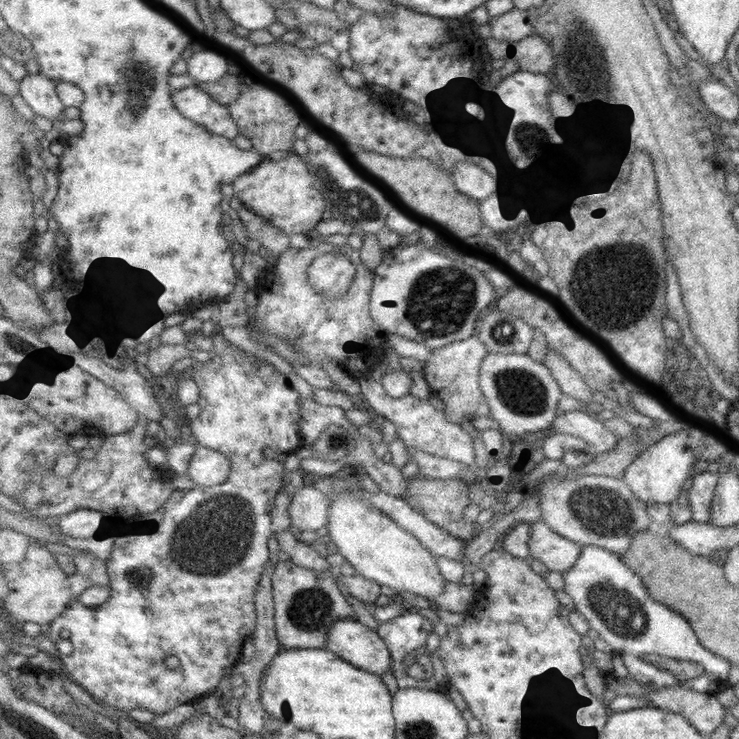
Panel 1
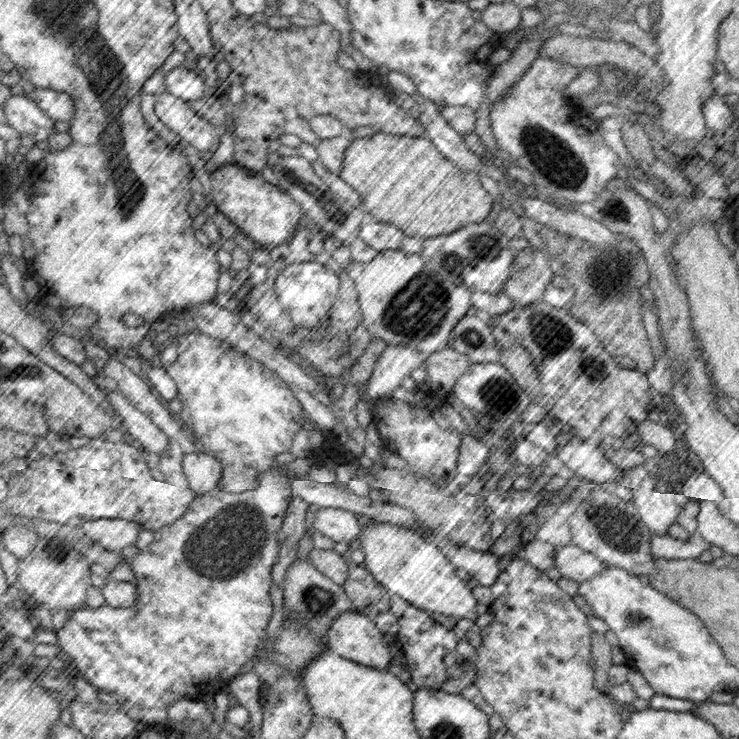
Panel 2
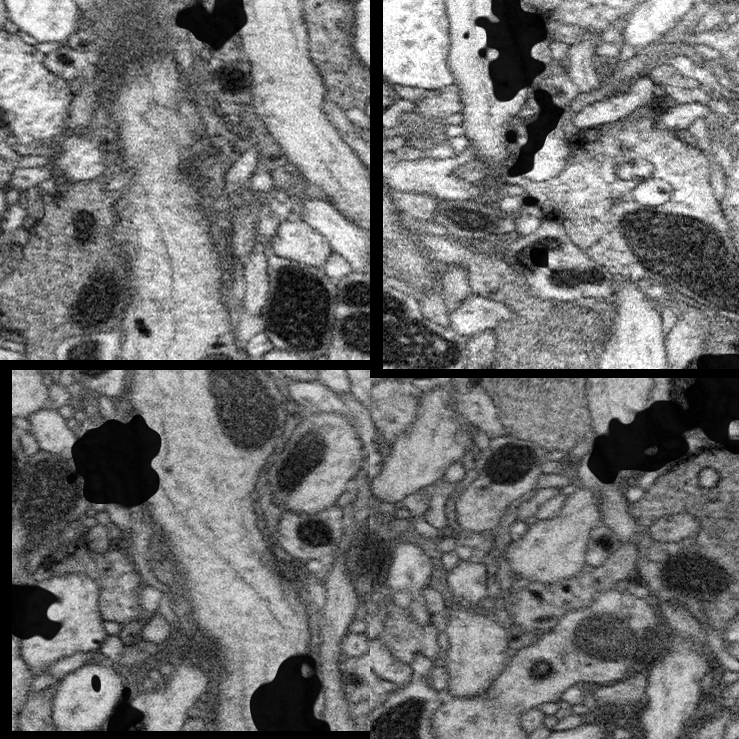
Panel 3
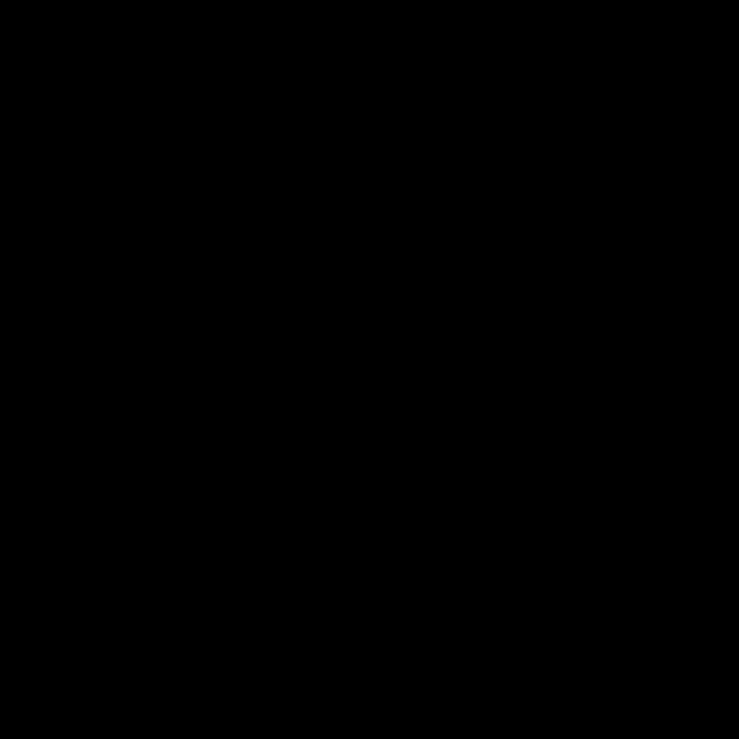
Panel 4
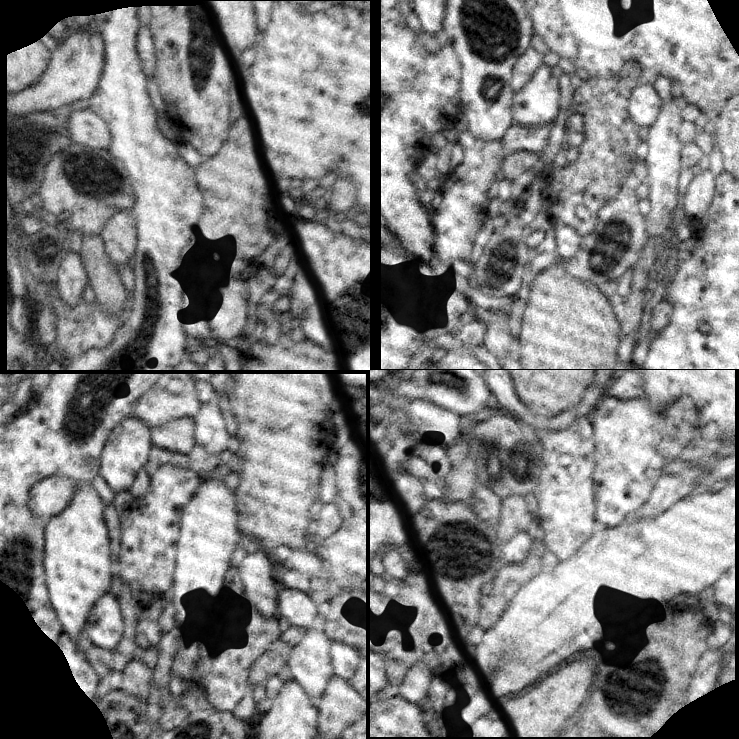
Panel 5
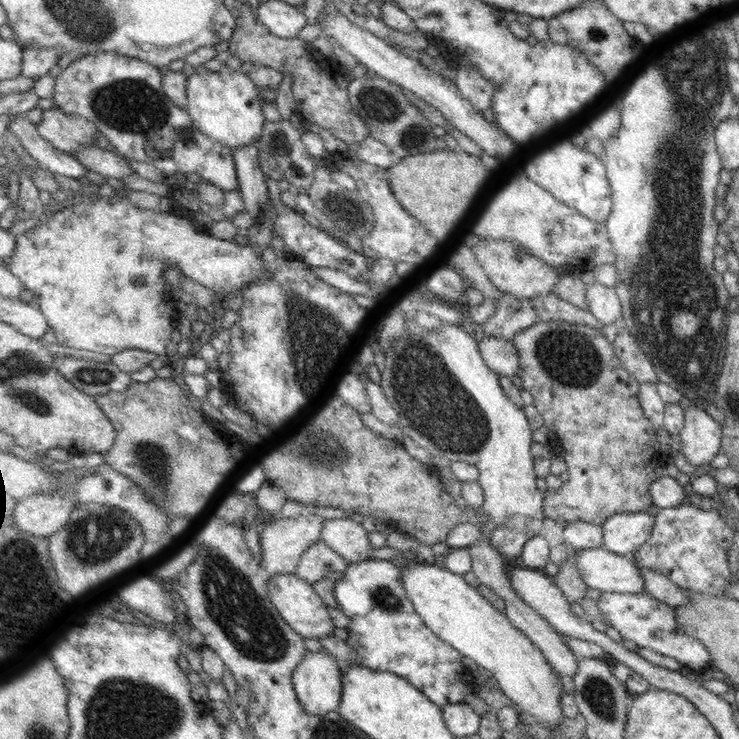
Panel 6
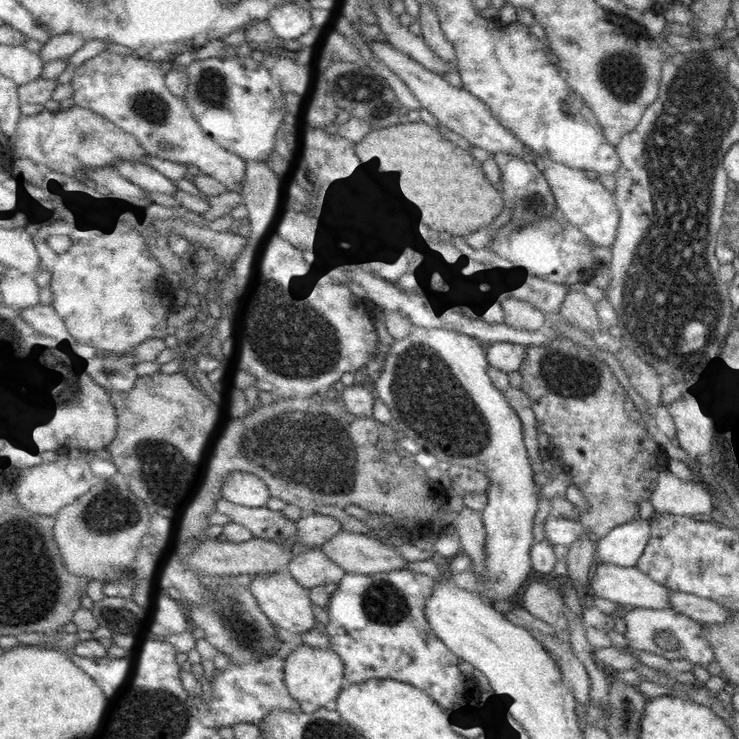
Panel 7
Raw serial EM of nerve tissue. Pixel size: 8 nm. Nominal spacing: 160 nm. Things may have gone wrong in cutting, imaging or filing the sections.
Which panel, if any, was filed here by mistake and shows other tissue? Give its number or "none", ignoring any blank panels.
3

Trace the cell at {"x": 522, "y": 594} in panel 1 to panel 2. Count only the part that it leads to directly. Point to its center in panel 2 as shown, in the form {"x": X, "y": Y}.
{"x": 534, "y": 670}

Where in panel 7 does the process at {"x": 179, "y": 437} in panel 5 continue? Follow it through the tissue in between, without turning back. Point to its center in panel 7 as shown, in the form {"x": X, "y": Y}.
{"x": 310, "y": 568}

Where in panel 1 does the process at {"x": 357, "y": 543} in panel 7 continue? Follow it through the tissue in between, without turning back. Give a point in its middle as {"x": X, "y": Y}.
{"x": 309, "y": 509}

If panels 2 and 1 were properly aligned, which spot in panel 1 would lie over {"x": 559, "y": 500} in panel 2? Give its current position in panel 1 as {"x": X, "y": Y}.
{"x": 551, "y": 488}

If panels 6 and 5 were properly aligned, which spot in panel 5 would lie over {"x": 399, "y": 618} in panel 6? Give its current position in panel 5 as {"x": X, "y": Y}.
{"x": 167, "y": 528}

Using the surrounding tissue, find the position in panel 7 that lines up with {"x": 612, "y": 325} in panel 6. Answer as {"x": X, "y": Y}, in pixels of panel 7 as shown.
{"x": 612, "y": 332}

